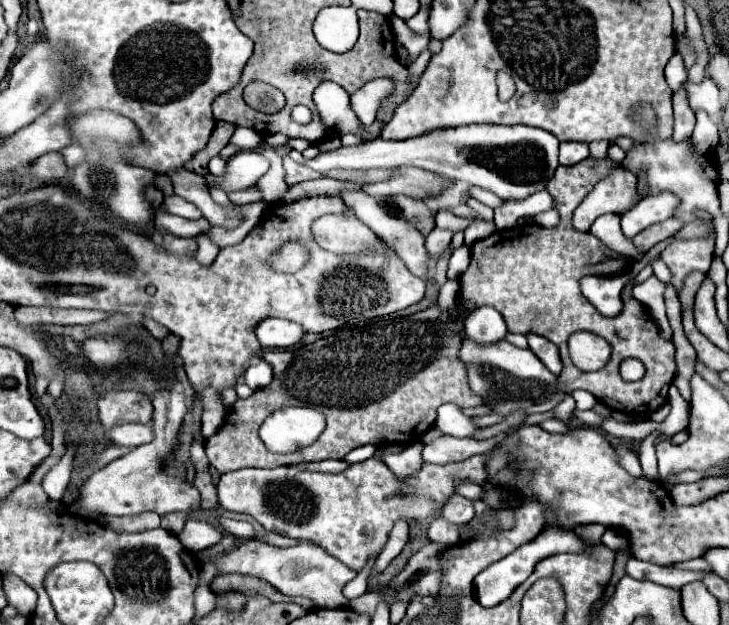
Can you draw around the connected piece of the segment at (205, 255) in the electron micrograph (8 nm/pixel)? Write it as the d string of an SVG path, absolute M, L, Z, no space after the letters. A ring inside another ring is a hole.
M209 229L197 235L197 243L199 243L199 249L197 249L197 253L195 253L195 259L197 259L201 265L213 263L215 257L217 257L217 245L211 241Z

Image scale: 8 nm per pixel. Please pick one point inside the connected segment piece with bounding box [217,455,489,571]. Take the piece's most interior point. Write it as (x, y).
(349, 510)

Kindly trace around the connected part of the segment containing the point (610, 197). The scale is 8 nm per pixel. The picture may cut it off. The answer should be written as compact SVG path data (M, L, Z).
M619 167L609 177L599 181L595 189L573 213L573 227L589 231L591 223L605 213L627 213L637 203L637 177L627 169Z

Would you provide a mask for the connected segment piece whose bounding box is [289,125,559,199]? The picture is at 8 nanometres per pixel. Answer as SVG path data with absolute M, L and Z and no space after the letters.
M467 125L457 129L439 129L405 141L385 141L377 137L355 147L339 147L329 153L319 153L315 159L305 159L301 153L289 151L293 161L319 173L327 173L331 169L395 169L407 165L437 173L451 181L467 181L493 191L501 199L523 199L545 189L559 165L557 155L559 141L545 129L527 125Z

